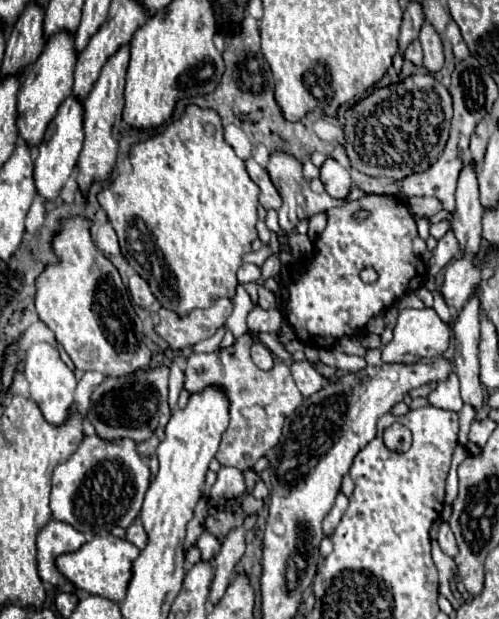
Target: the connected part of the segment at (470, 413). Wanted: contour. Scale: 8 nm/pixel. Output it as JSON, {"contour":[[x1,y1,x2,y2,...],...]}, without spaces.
{"contour":[[464,405,462,410,458,413,459,416,459,432,458,432,458,442,459,444,467,444,467,432,469,432,469,426,471,426,471,420,475,419,476,412,469,406]]}

